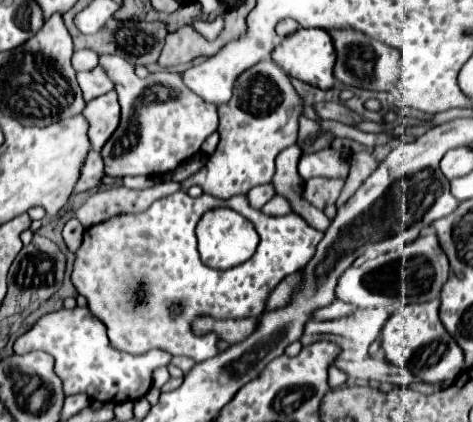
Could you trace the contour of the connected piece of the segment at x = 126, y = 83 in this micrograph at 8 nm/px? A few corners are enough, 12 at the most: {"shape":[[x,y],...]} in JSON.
{"shape":[[101,55],[121,123],[105,175],[167,175],[217,131],[179,73]]}

